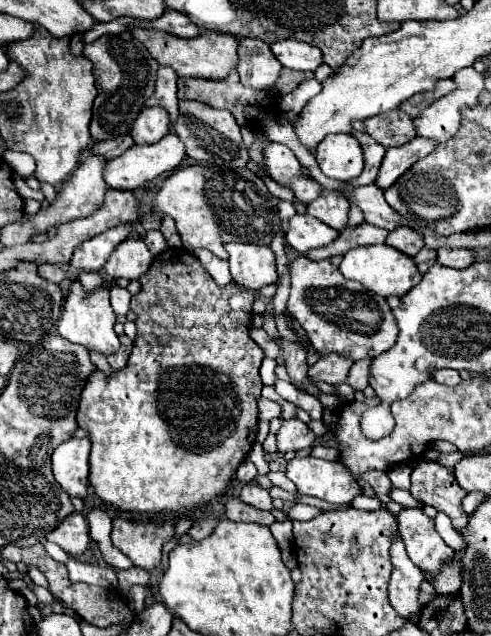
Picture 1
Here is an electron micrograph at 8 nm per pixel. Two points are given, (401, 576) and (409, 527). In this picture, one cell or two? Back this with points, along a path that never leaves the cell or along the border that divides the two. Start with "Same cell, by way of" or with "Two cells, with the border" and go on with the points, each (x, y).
Two cells, with the border (396, 531), (401, 534), (402, 539), (405, 541), (406, 551), (412, 563), (416, 567), (421, 568), (426, 575)

